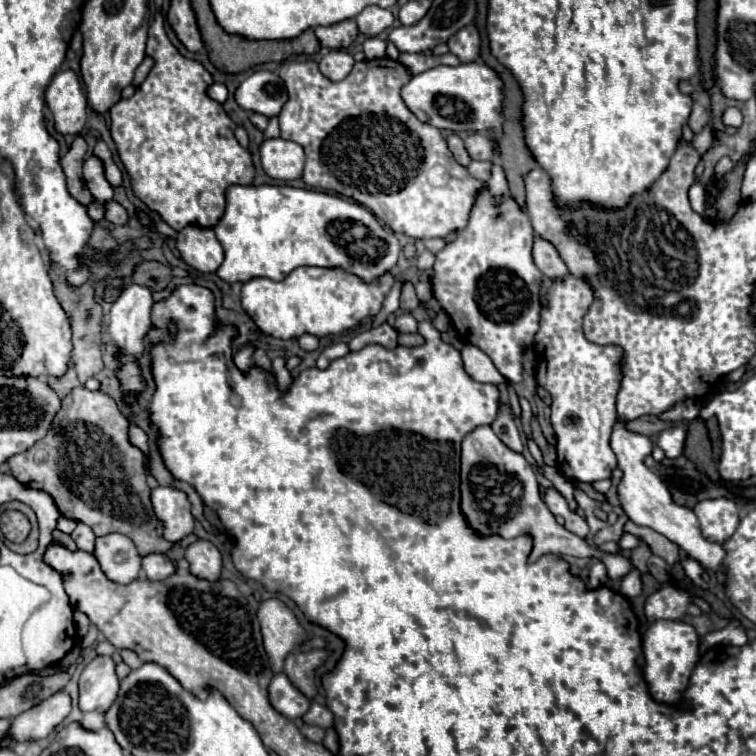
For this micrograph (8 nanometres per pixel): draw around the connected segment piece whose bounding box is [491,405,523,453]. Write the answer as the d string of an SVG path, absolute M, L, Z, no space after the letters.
M501 405L501 411L497 415L497 419L493 421L491 425L493 433L497 433L497 437L509 447L513 449L515 453L523 453L523 441L521 441L521 435L519 435L519 429L513 421L513 415L509 411L507 405Z

